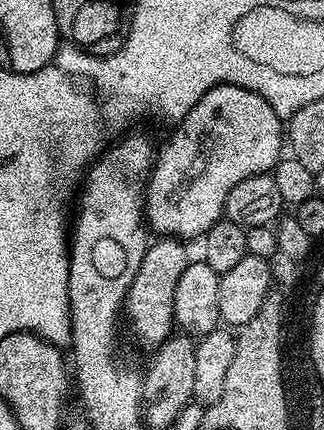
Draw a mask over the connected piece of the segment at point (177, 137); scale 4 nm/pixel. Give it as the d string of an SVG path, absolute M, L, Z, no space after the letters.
M215 85L210 91L206 91L206 95L202 95L202 99L198 99L198 103L189 113L184 114L180 125L172 133L172 138L164 145L164 150L159 150L158 156L154 161L154 168L150 173L150 180L146 185L146 221L153 229L156 228L160 235L171 235L176 239L185 239L184 237L196 237L208 232L208 229L216 221L221 220L222 210L226 203L226 195L230 195L230 191L234 191L234 187L238 187L238 183L242 183L242 179L250 179L259 173L268 173L276 168L277 162L282 157L280 148L286 145L286 129L282 124L281 114L276 113L274 107L262 95L243 89L237 85Z

